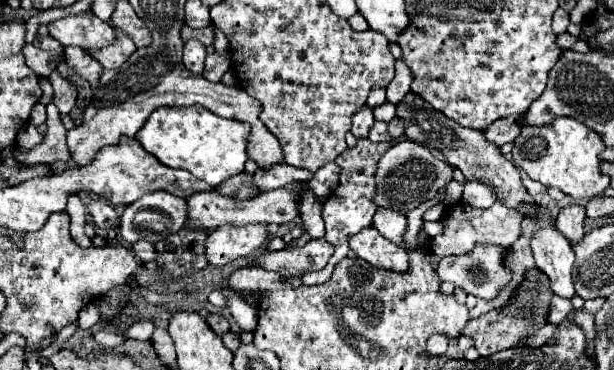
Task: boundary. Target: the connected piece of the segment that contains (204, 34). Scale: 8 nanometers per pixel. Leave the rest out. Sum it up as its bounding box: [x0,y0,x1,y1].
[183,25,213,45]

